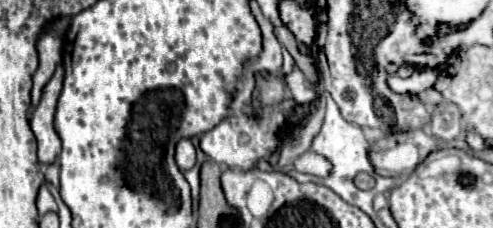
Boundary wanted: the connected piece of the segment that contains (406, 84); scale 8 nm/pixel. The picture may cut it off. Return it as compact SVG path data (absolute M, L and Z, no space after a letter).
M420 69L408 79L402 79L398 75L390 75L388 77L388 87L392 87L392 91L396 91L396 93L414 93L414 95L418 95L420 91L430 89L434 85L432 77L434 77L434 81L438 77L434 69L432 71L430 69Z

